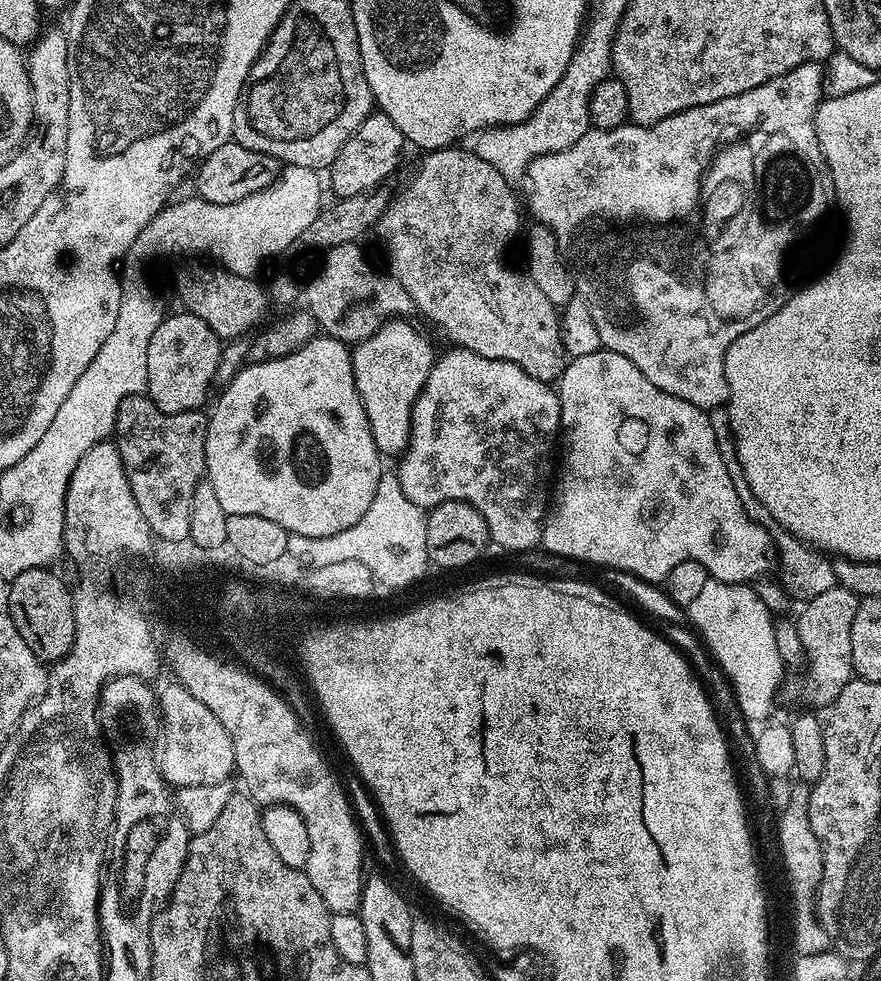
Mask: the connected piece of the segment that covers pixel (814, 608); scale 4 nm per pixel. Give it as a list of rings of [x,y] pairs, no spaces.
[[[842,587],[831,588],[803,605],[800,617],[794,620],[798,638],[804,647],[804,659],[808,666],[808,677],[804,680],[804,696],[812,704],[831,706],[842,694],[844,687],[854,679],[850,662],[850,626],[858,597]]]

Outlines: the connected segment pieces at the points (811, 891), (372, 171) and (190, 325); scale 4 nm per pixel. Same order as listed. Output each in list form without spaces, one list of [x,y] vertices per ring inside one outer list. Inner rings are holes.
[[[804,790],[793,791],[790,802],[779,813],[780,828],[778,837],[780,854],[784,859],[783,871],[788,871],[788,884],[792,887],[792,900],[796,903],[796,929],[792,936],[796,939],[795,951],[802,955],[814,955],[827,952],[830,948],[830,937],[820,926],[818,915],[818,893],[820,879],[824,869],[824,850],[820,840],[810,826],[808,813],[808,792]]]
[[[373,111],[372,115],[358,126],[358,130],[342,146],[338,158],[330,165],[332,172],[333,197],[343,198],[346,196],[361,196],[364,192],[370,192],[374,188],[381,187],[384,179],[395,170],[404,156],[406,141],[402,130],[390,122],[390,118],[384,112]]]
[[[181,310],[165,315],[158,330],[154,330],[154,338],[150,338],[150,350],[146,354],[146,370],[148,371],[148,387],[146,395],[163,412],[191,412],[201,407],[200,403],[208,396],[208,387],[213,386],[220,360],[222,341],[219,336],[202,322],[193,312]]]

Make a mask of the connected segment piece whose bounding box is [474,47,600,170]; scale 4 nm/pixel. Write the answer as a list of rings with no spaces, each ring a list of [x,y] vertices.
[[[583,48],[572,53],[560,81],[552,87],[550,94],[546,94],[543,102],[522,122],[485,128],[475,137],[477,140],[474,151],[478,158],[489,160],[501,170],[516,168],[519,164],[527,166],[539,156],[569,148],[571,144],[578,142],[578,138],[582,138],[582,134],[588,132],[590,97],[598,83],[596,71],[600,68],[600,56],[592,48]]]

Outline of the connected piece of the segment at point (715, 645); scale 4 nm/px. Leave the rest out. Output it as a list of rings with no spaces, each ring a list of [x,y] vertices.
[[[709,578],[698,598],[690,602],[686,616],[692,619],[691,627],[732,684],[744,720],[767,721],[776,700],[782,661],[775,641],[774,616],[762,602],[759,591],[748,584],[727,584]]]

